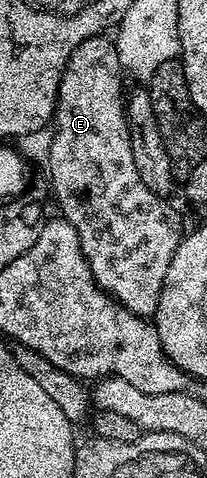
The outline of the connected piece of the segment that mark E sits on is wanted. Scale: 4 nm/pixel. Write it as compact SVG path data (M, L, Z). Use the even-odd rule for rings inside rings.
M101 34L86 38L72 51L70 58L66 62L64 73L60 79L60 89L56 95L56 111L54 113L54 125L56 124L56 128L53 127L51 129L52 141L50 142L46 167L48 167L48 176L52 179L52 192L56 195L56 204L60 207L59 215L63 219L68 220L70 226L74 226L74 230L78 234L78 242L82 246L82 254L90 266L92 276L95 278L98 287L136 316L152 318L156 314L158 298L166 278L166 270L170 270L170 262L174 258L174 250L178 250L182 239L180 216L168 205L169 201L165 197L154 194L154 190L150 190L150 186L146 186L146 182L142 182L142 178L138 178L138 166L134 166L134 150L132 149L130 134L128 133L126 88L124 92L124 84L120 81L120 76L122 77L120 49L113 41L111 44L106 37L107 35Z

